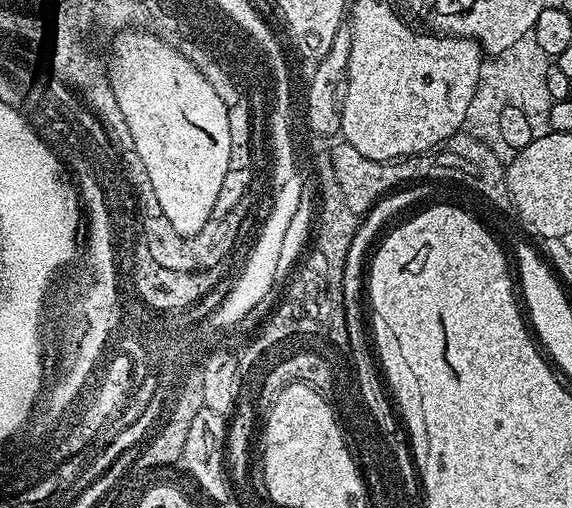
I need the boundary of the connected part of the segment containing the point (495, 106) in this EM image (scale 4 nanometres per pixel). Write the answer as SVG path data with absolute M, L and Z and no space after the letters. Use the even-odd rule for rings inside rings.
M529 34L518 38L518 42L510 46L510 50L495 53L491 59L493 60L489 64L487 61L480 65L480 77L474 90L474 98L470 98L470 106L466 106L466 132L485 142L499 137L498 122L502 118L502 110L509 107L522 110L522 114L526 114L533 137L547 136L550 131L548 111L554 103L550 98L550 90L546 90L546 70L550 66L550 57Z

